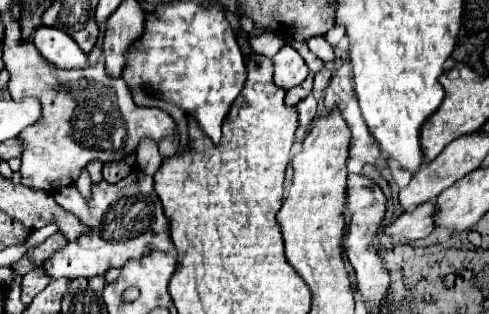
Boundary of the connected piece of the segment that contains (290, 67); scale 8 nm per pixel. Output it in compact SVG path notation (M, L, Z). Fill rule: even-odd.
M287 44L273 56L273 64L275 64L275 84L285 90L301 84L309 74L309 66L301 58L301 54Z

